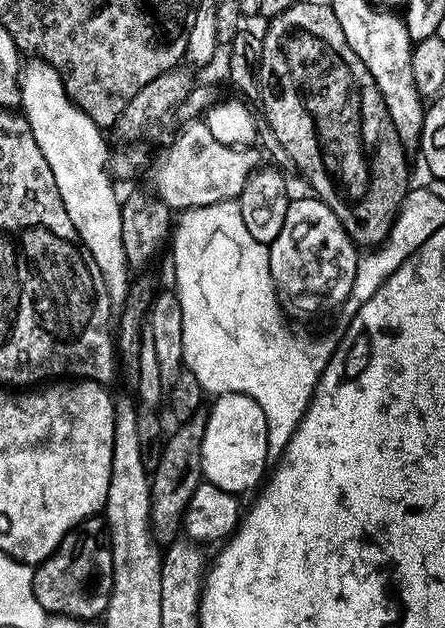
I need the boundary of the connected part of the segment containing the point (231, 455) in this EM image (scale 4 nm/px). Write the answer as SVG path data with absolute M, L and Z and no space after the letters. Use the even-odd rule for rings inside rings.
M226 393L213 401L212 409L207 410L206 435L202 439L203 480L222 487L222 491L244 495L247 489L255 490L261 484L270 465L266 415L254 399L241 393Z

